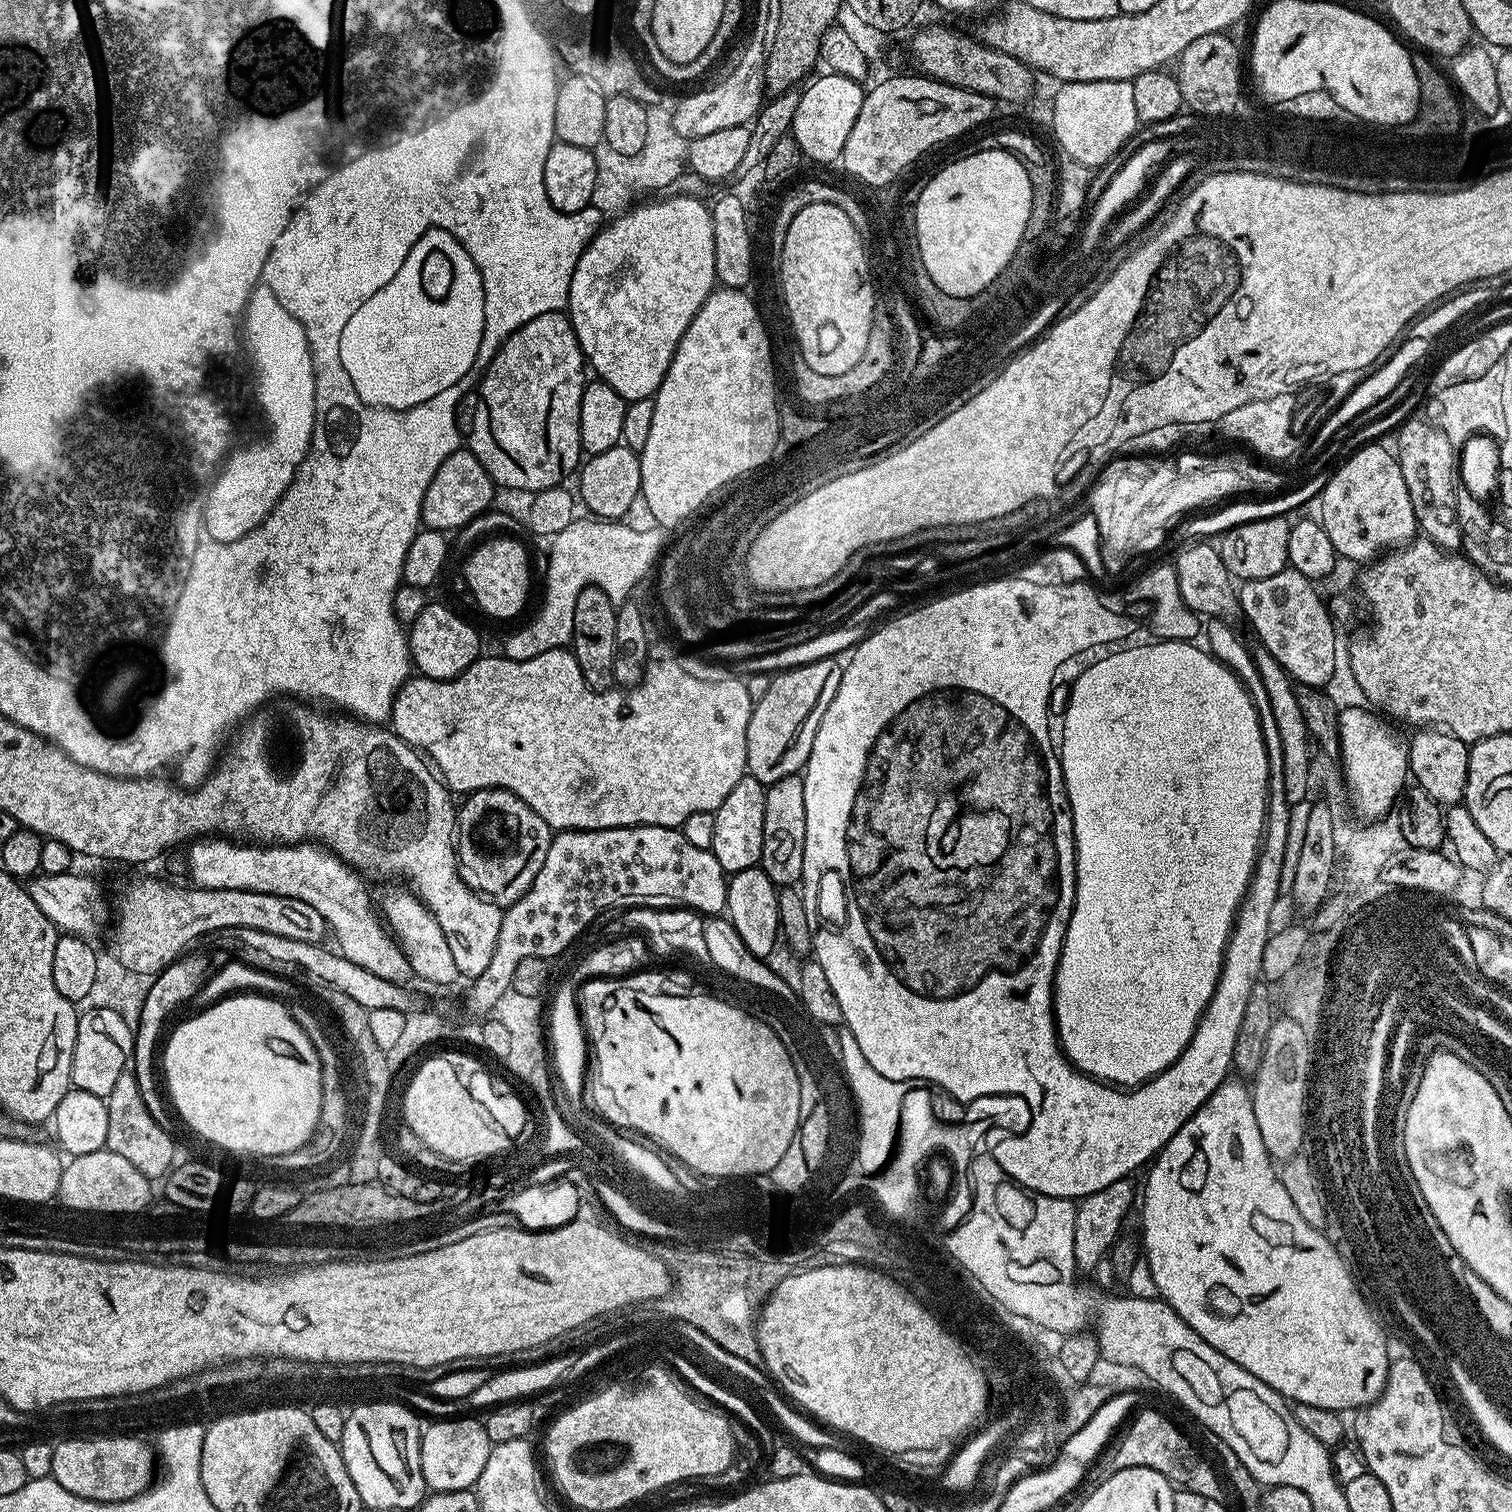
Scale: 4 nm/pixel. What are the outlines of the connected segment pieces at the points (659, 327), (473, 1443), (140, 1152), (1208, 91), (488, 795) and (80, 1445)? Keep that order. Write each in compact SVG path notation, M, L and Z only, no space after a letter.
M675 195L668 196L665 200L652 200L649 204L640 204L637 208L629 207L615 218L609 219L596 233L596 237L588 243L588 249L578 258L578 266L574 266L574 274L570 282L566 315L572 321L572 329L580 343L580 350L584 354L587 367L591 371L593 368L596 371L595 375L605 384L618 390L618 394L625 402L655 397L662 378L678 350L678 342L682 342L682 334L686 334L694 314L698 314L698 310L718 284L714 270L714 222L711 207L707 203L703 204L705 201L695 196Z
M440 1418L420 1433L420 1461L422 1478L432 1492L453 1492L475 1489L486 1458L492 1453L492 1442L487 1437L483 1423L459 1418Z
M132 1070L118 1077L114 1090L106 1097L108 1121L106 1122L106 1147L109 1152L126 1158L140 1173L156 1182L167 1177L177 1163L176 1144L167 1127L160 1125L146 1108L139 1090L138 1078Z
M1211 32L1196 38L1177 59L1174 75L1182 91L1184 105L1202 116L1233 115L1236 101L1242 95L1240 52L1227 33Z
M479 788L465 800L458 808L454 841L460 876L500 909L509 908L538 878L538 870L546 862L546 850L550 850L553 829L522 798L504 788Z
M100 1434L95 1438L76 1438L80 1440L64 1440L53 1447L51 1479L58 1482L70 1494L78 1494L78 1498L86 1498L94 1502L122 1502L147 1492L154 1483L158 1472L158 1456L151 1443L143 1444L133 1434Z

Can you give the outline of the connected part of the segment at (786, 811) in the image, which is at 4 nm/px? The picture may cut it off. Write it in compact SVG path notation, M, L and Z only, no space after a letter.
M799 775L767 785L764 793L764 841L759 867L777 886L796 886L802 880L806 846L806 790Z

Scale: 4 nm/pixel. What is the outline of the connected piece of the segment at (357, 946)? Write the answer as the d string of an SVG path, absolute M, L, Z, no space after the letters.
M200 838L191 845L192 849L186 853L186 872L187 875L192 875L191 883L197 888L221 888L222 890L254 890L262 894L278 894L282 898L298 898L302 902L307 902L310 906L314 906L314 910L318 910L318 914L322 914L324 921L328 923L331 935L336 935L338 951L340 955L344 956L350 962L354 962L354 966L362 966L362 970L370 970L370 974L378 974L378 978L386 978L387 980L394 980L397 982L404 982L409 979L410 969L408 960L404 957L404 952L400 949L400 945L396 943L391 931L386 927L385 921L378 915L377 905L372 904L372 896L364 889L364 884L361 873L353 870L349 865L345 864L338 856L331 854L326 848L317 846L312 842L305 842L302 844L293 844L291 846L257 846L252 842L244 842L248 844L231 844L231 839L228 838Z

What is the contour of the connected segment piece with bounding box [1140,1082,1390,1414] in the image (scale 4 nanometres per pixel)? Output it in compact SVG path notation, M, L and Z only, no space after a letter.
M1225 1082L1206 1098L1206 1102L1188 1119L1170 1138L1166 1147L1161 1148L1154 1163L1147 1169L1148 1181L1144 1184L1144 1209L1140 1212L1140 1224L1144 1227L1142 1236L1142 1256L1147 1260L1150 1274L1163 1303L1173 1310L1197 1332L1214 1350L1226 1358L1238 1362L1254 1378L1266 1382L1285 1400L1306 1406L1322 1406L1331 1412L1347 1413L1347 1408L1359 1410L1375 1402L1384 1392L1388 1378L1388 1340L1385 1329L1372 1317L1372 1311L1356 1288L1350 1270L1342 1262L1338 1250L1328 1241L1321 1229L1310 1226L1302 1214L1298 1214L1286 1186L1282 1186L1277 1165L1272 1156L1262 1146L1262 1134L1258 1131L1258 1122L1254 1122L1252 1093L1249 1085Z

